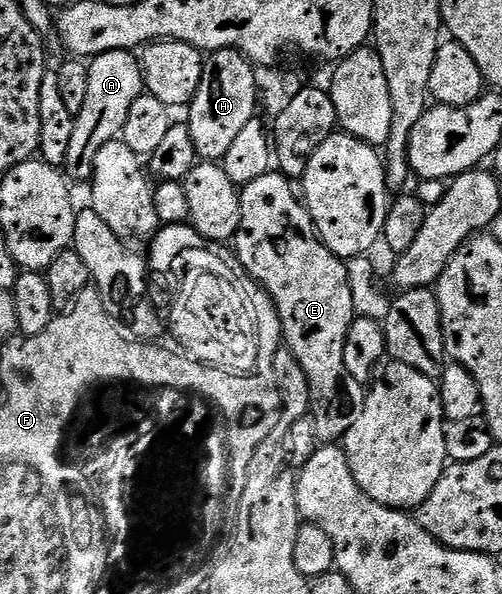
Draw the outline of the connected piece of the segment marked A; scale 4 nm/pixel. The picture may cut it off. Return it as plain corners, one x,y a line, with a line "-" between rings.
126,49
102,53
99,57
90,58
89,95
85,95
85,107
75,118
73,139
69,142
69,155
65,166
72,178
83,183
90,182
95,176
95,160
97,151
105,147
105,143
116,140
125,127
125,119
129,119
129,107
135,100
143,96
143,67
140,58

